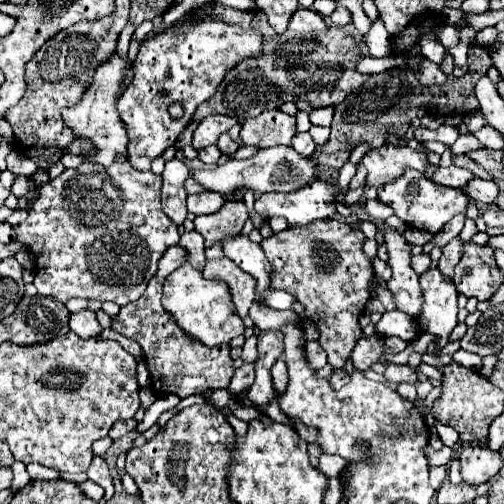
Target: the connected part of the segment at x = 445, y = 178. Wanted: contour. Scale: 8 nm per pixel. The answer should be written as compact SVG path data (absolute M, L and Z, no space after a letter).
M456 165L450 167L438 167L438 171L432 175L432 181L444 187L454 187L454 189L462 189L464 185L468 185L472 181L472 173L468 169L460 169Z

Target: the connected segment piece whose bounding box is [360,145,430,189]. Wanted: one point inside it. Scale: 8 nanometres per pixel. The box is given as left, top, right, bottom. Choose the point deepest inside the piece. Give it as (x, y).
(387, 162)

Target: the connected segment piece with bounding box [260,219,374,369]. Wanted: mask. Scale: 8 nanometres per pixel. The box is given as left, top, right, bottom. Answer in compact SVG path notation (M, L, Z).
M322 219L316 223L304 225L304 227L286 229L260 243L268 261L272 263L272 287L294 293L298 297L298 301L306 307L306 317L310 321L314 321L314 325L318 327L318 331L320 331L318 343L328 353L328 363L334 369L344 369L346 361L352 355L356 341L362 337L358 317L362 315L364 305L370 299L370 283L372 283L372 275L374 275L370 259L362 253L364 241L366 241L366 237L362 231L352 231L346 223Z

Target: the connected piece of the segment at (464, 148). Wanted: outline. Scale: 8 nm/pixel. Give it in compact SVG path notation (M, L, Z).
M466 135L466 137L458 137L456 139L456 143L452 145L452 153L462 153L462 155L466 155L466 153L472 153L472 151L478 151L478 149L486 149L474 135Z

